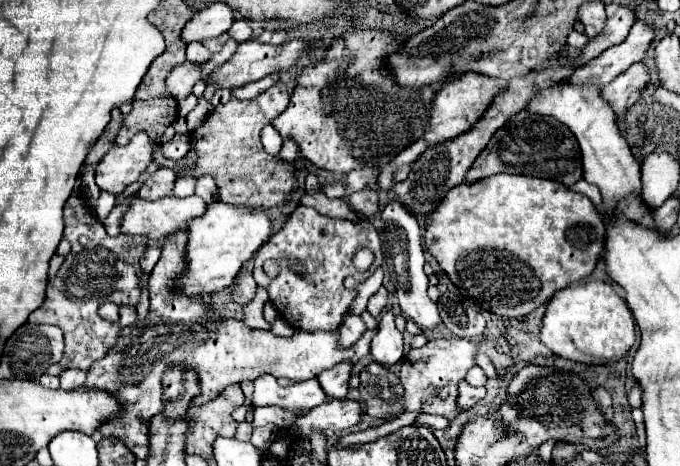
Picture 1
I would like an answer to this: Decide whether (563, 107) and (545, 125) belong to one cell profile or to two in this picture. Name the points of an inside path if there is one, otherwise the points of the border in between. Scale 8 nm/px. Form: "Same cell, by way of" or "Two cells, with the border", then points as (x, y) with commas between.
Two cells, with the border (526, 109), (535, 115), (553, 116), (558, 122), (570, 128), (581, 150), (583, 179)

